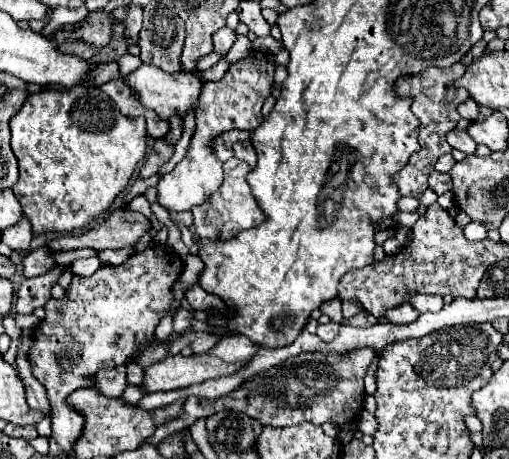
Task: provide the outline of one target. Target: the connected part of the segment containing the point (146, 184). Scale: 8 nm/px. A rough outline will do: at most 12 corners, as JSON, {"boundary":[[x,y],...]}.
{"boundary":[[160,176],[137,179],[123,198],[123,207],[132,198],[144,194],[151,186],[155,187]]}

